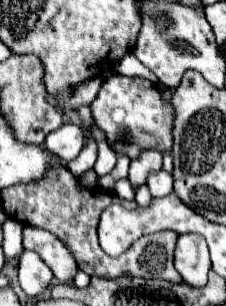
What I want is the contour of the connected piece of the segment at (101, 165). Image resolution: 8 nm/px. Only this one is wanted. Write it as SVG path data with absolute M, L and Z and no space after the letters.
M95 124L91 128L91 132L93 132L93 138L99 144L99 156L97 156L97 162L95 162L95 168L93 170L101 178L101 176L105 176L105 174L109 174L113 170L113 166L117 162L117 156L115 156L115 152L111 148L107 148L107 144L103 140L103 132Z

